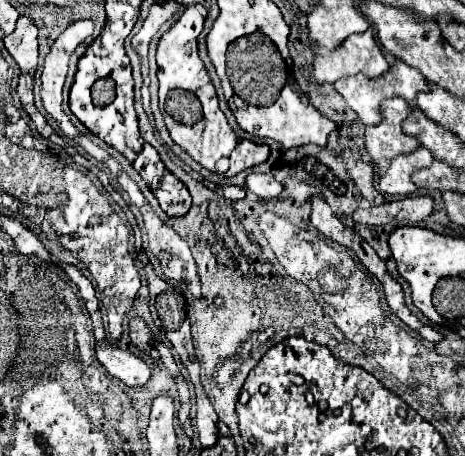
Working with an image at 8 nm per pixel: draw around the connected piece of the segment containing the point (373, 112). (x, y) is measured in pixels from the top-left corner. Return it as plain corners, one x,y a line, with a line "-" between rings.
397,61
397,63
387,71
387,75
381,75
381,77
375,77
375,79
367,79
367,77
363,77
363,75
343,77
343,79
335,81
333,87
345,97
347,105
359,115
359,119
361,119
365,125
379,125
379,121
383,119
383,115
381,115
381,105
383,105
385,99
403,97
407,103
415,103
417,93
429,89
425,77
423,77
417,69
411,69
409,65
405,65
403,61

